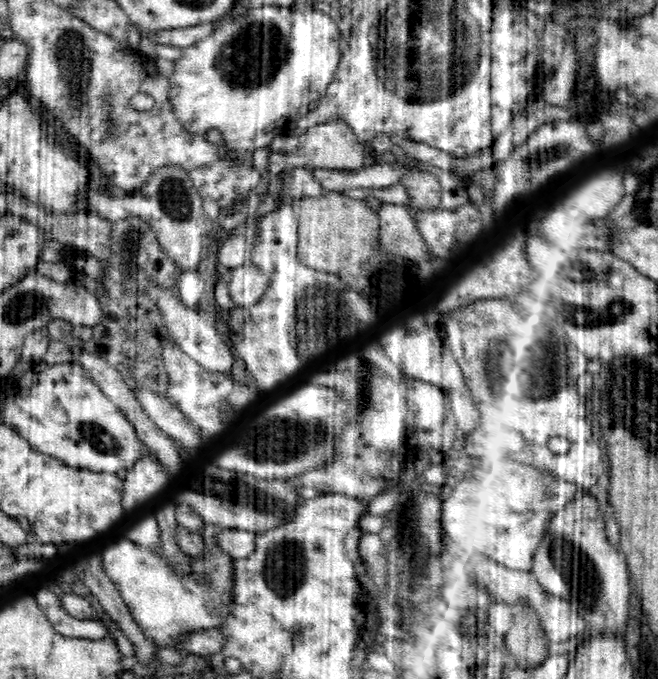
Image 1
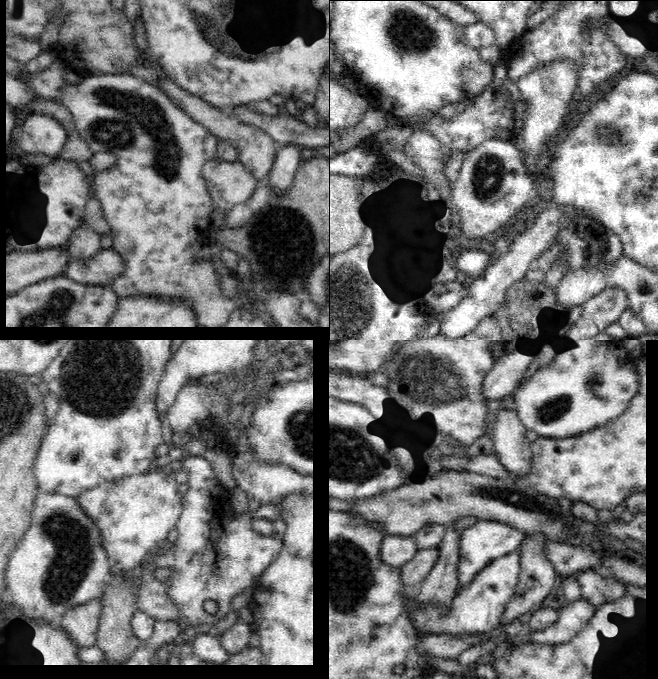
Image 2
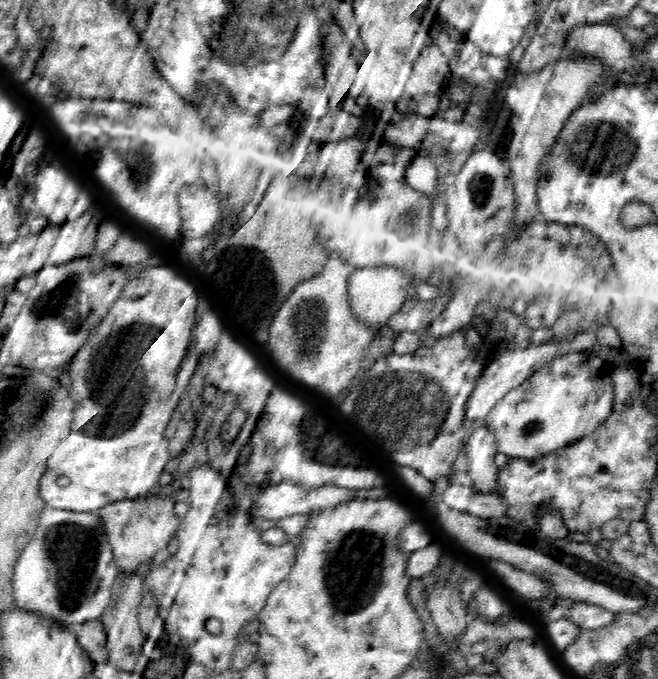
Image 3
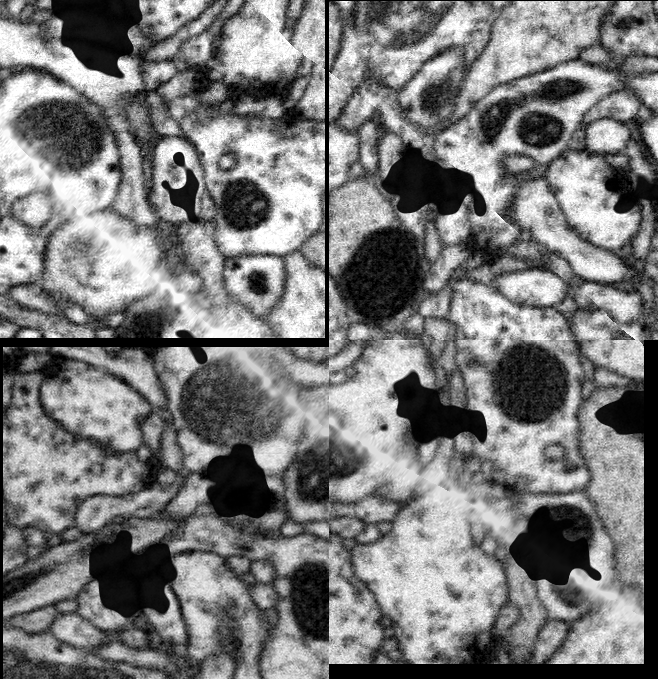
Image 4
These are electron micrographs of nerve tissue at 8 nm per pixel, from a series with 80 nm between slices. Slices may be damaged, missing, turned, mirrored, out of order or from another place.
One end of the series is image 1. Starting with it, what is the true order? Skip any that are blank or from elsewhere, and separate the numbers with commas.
1, 2, 3, 4

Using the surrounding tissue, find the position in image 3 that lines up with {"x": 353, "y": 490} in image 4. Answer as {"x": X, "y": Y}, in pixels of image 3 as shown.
{"x": 304, "y": 483}

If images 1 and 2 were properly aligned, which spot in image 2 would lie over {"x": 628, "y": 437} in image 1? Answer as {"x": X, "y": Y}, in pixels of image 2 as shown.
{"x": 8, "y": 445}

